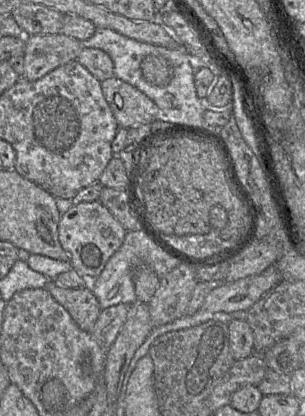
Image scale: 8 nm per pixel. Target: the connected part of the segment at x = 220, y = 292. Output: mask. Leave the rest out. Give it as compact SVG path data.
M274 264L259 274L221 283L207 295L201 310L227 313L247 311L281 281L281 273Z

